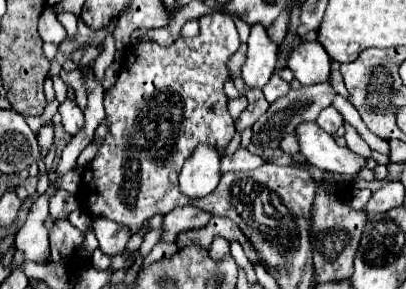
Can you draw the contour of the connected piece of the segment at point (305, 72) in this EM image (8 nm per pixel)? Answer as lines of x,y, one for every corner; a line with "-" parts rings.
303,41
299,49
293,49
289,55
287,67
295,73
295,79
299,79
301,85
315,85
329,79
329,63
331,59
319,41

